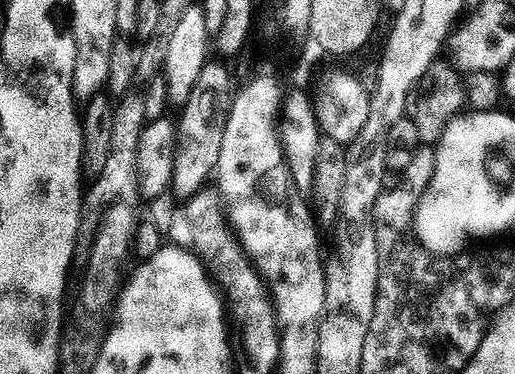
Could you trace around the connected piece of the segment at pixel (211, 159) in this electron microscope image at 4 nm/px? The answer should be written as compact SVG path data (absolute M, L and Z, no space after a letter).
M217 58L206 62L203 70L199 70L199 78L195 82L195 90L191 90L191 98L187 98L187 102L180 109L171 191L181 202L191 199L201 187L210 181L219 162L219 150L223 146L225 117L229 111L231 93L234 91L233 80L229 77L229 68L225 64L228 63Z

